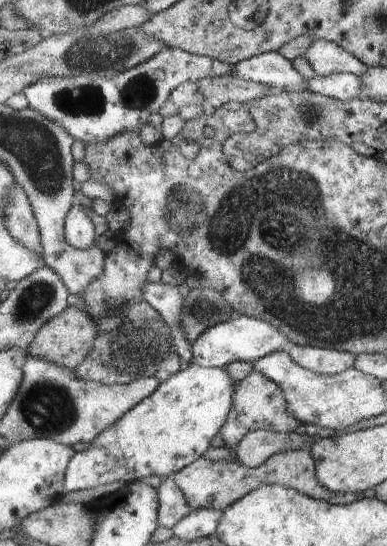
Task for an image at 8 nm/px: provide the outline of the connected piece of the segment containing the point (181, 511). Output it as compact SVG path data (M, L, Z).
M174 477L161 483L159 491L161 498L160 525L174 529L183 518L194 512L194 507Z

